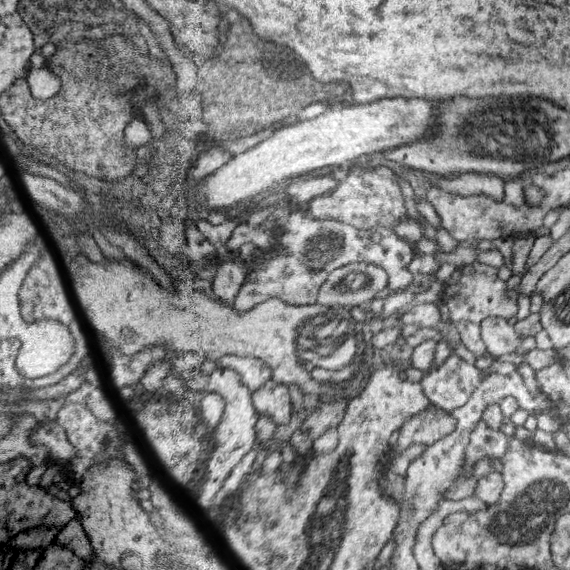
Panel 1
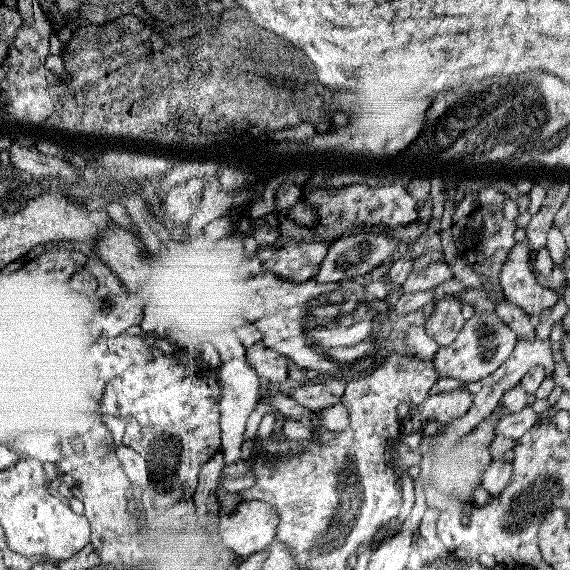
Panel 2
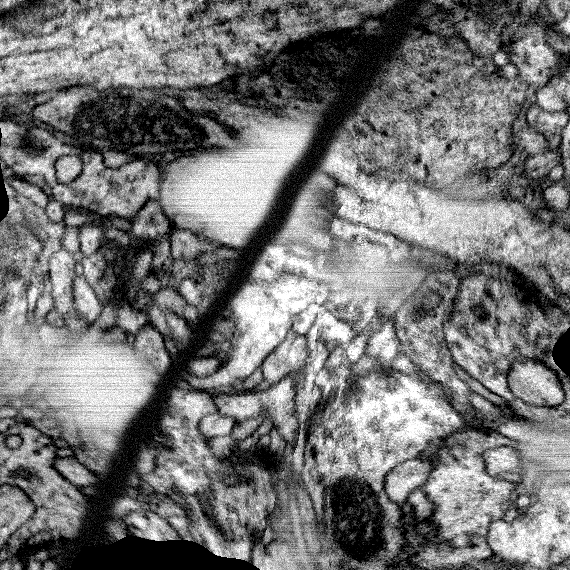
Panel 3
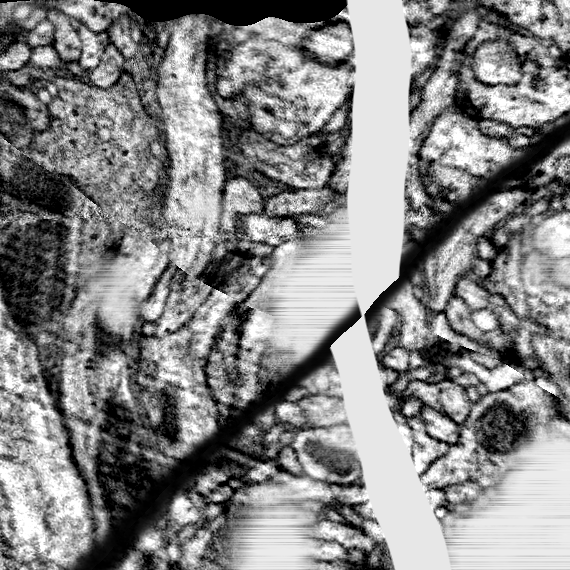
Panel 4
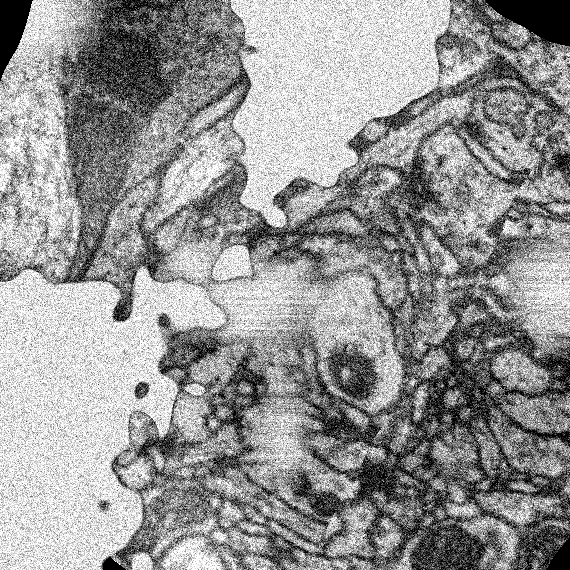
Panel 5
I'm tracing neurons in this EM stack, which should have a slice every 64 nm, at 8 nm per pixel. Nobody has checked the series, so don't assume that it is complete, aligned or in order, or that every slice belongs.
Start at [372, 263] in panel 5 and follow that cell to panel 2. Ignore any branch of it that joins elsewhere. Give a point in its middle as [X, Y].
[272, 367]

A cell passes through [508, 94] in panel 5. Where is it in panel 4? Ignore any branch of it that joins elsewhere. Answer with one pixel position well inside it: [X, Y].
[495, 62]

